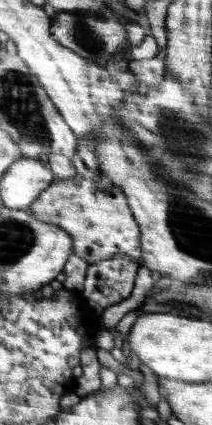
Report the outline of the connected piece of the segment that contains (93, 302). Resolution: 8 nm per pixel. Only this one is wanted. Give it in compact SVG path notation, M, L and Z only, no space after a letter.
M117 255L111 259L89 264L84 288L89 308L100 315L106 307L111 307L127 299L133 291L137 269L140 265L133 263L129 255Z

